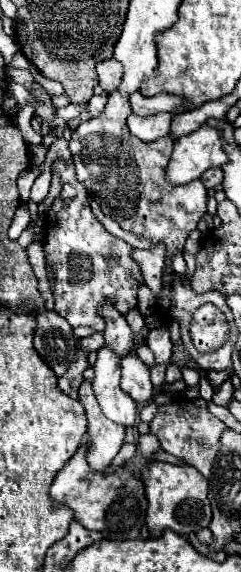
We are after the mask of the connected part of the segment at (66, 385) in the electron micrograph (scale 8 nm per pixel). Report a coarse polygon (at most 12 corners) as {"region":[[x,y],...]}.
{"region":[[77,341],[75,359],[59,377],[59,389],[77,399],[83,371],[91,367],[87,351]]}

